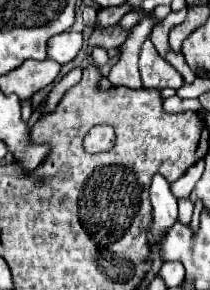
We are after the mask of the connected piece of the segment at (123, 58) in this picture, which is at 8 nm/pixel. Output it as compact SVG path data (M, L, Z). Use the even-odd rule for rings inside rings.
M145 16L141 22L137 22L129 30L129 36L121 46L121 56L119 56L117 64L111 68L111 74L109 74L109 80L111 80L113 86L127 86L127 88L133 88L133 90L143 88L139 68L137 68L137 60L139 60L141 44L151 34L153 24L155 22Z

